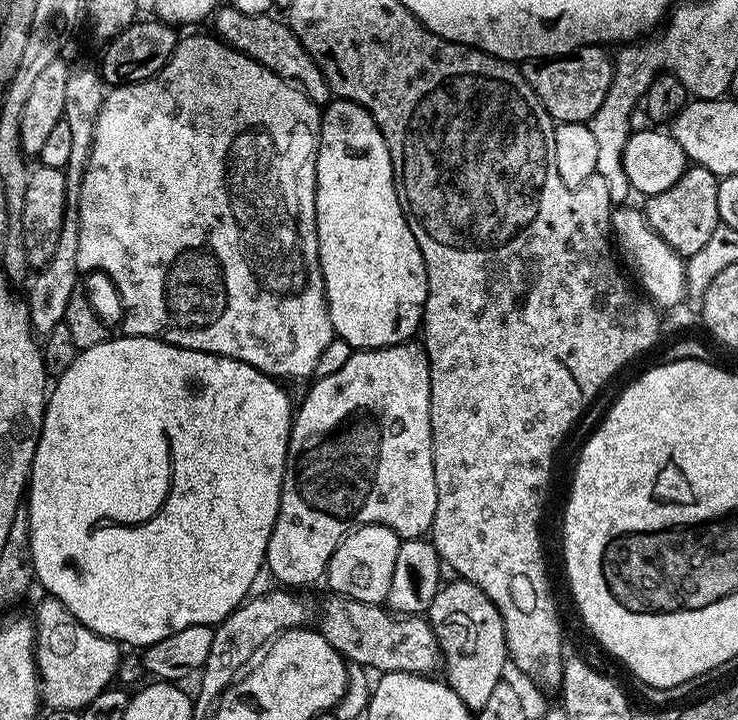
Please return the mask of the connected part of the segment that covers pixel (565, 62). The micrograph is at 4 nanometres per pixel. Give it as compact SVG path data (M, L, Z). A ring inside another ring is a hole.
M587 44L567 56L526 60L522 64L522 75L553 121L582 124L591 121L598 106L602 106L602 98L606 98L606 90L610 90L613 57L610 52L608 56L608 52L607 47Z

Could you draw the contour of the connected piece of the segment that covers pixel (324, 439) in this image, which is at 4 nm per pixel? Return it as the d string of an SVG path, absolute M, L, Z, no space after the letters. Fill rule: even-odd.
M405 342L395 344L394 346L386 346L385 348L366 348L356 350L351 353L329 376L324 376L308 393L304 396L304 401L299 401L298 407L295 409L292 417L292 429L290 430L290 438L288 439L288 453L286 454L286 470L282 478L282 494L280 495L280 505L278 506L278 518L274 522L274 530L270 534L270 542L268 543L268 555L266 557L267 571L272 571L272 576L276 580L281 580L281 585L287 586L292 590L300 590L303 584L312 584L316 579L323 577L328 571L328 563L334 554L334 550L344 541L344 537L352 531L353 528L362 524L381 524L390 530L394 530L401 540L418 540L421 539L431 529L434 522L434 510L438 506L438 490L434 486L434 462L432 461L432 431L430 430L430 362L428 355L424 349L423 343Z

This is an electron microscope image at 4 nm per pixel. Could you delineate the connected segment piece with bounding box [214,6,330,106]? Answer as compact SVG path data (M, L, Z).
M221 6L214 13L216 20L215 35L223 40L230 48L235 48L238 52L244 52L252 60L257 60L262 66L266 66L278 78L290 82L295 88L301 88L310 102L317 106L324 106L329 103L330 93L328 83L318 70L314 58L298 42L298 38L292 33L287 23L272 20L271 15L266 16L247 16L238 14L238 10L227 6Z

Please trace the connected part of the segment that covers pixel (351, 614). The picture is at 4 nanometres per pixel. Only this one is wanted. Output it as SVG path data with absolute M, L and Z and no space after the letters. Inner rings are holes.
M328 594L324 605L318 608L318 630L334 646L334 650L344 657L345 661L361 664L365 670L377 668L377 673L385 672L414 672L417 674L432 674L441 667L440 643L436 641L436 635L431 624L423 615L399 616L393 614L387 607L379 604L367 604L358 602L349 596L337 596Z

